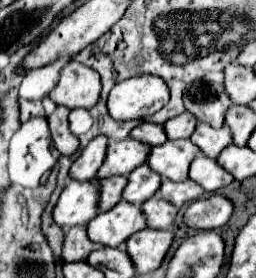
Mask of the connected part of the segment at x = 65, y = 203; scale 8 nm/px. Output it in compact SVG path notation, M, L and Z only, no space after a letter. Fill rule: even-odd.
M96 177L90 181L70 179L54 207L54 221L60 227L86 225L98 215L98 203L100 183Z

